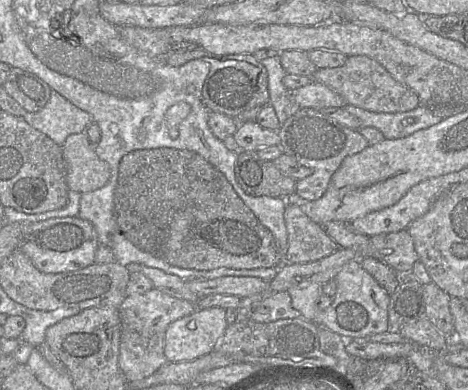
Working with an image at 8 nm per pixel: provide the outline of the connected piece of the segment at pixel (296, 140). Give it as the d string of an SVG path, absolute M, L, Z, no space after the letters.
M300 108L281 125L278 134L283 153L291 155L301 165L312 170L311 175L296 181L295 191L298 196L309 202L316 201L325 194L333 174L346 157L369 146L358 130L343 126L322 111L313 108Z

